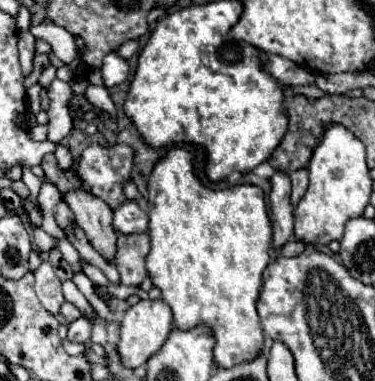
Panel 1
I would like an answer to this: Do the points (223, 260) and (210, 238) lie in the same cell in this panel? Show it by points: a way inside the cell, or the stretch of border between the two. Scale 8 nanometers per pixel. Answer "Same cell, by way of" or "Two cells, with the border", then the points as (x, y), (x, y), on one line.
Same cell, by way of (221, 248)

